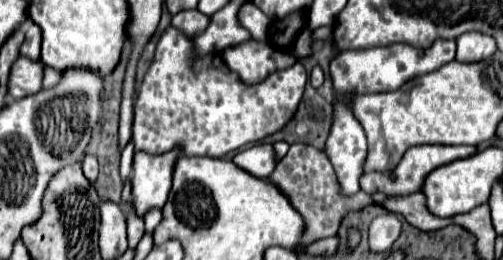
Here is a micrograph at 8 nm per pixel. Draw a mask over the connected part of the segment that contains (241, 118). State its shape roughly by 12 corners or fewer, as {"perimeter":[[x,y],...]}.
{"perimeter":[[173,25],[135,101],[135,151],[223,157],[281,131],[303,65],[247,85]]}

